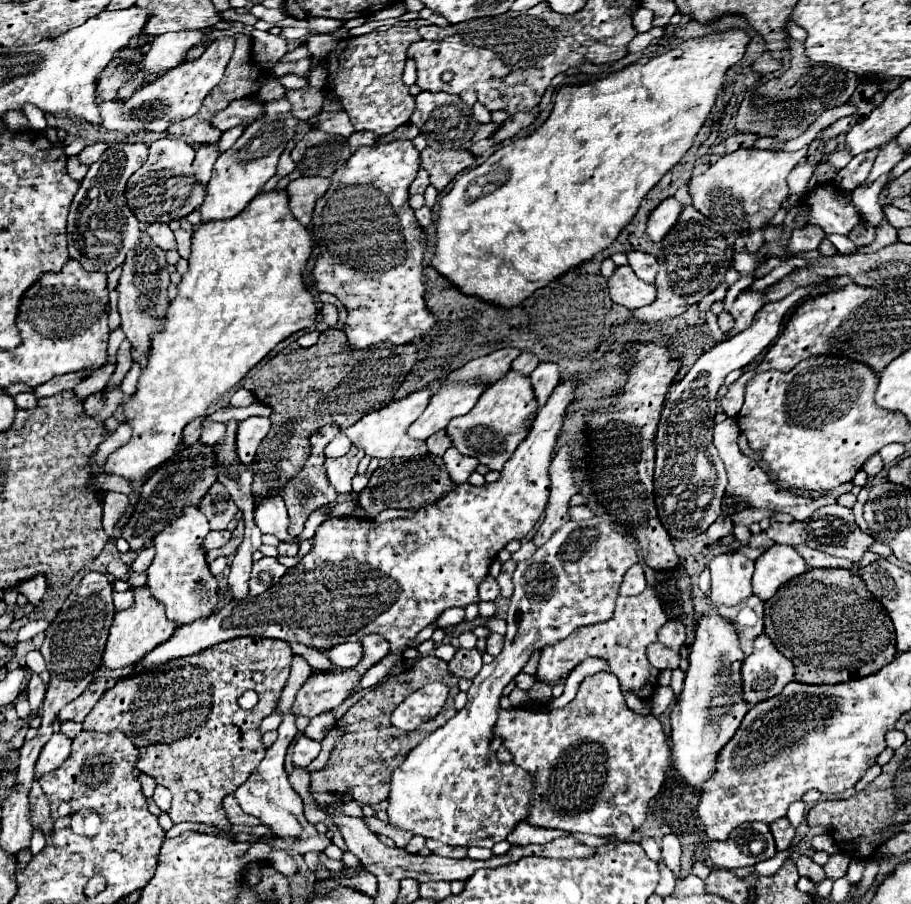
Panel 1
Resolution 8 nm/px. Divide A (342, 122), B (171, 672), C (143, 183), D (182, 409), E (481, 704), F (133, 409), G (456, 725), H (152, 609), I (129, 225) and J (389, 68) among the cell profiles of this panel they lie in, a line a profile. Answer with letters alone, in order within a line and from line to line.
A
B
C
D F
E G
H
I
J

